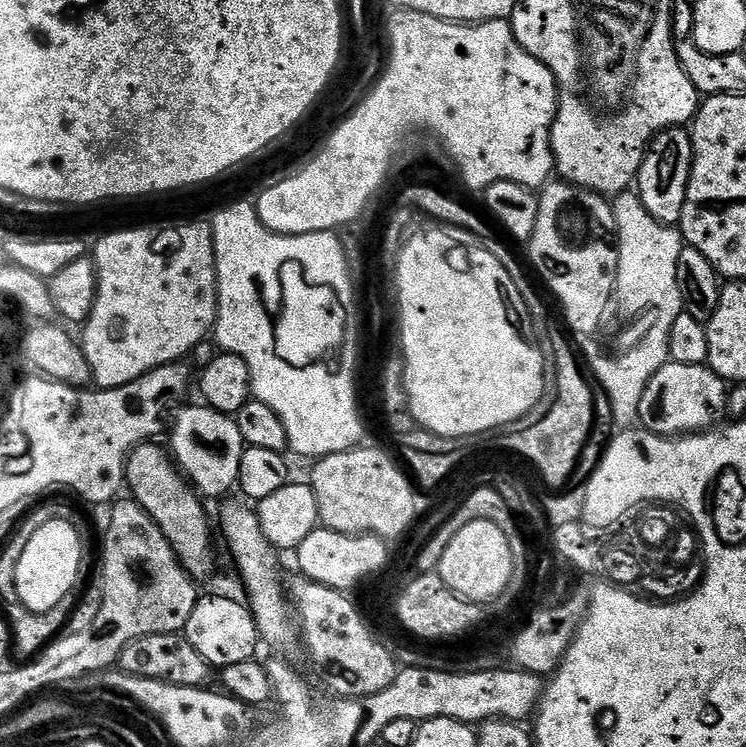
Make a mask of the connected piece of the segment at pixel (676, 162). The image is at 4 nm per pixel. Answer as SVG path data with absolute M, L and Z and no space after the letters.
M683 127L667 128L652 138L634 181L642 206L662 224L679 225L692 169L692 137Z

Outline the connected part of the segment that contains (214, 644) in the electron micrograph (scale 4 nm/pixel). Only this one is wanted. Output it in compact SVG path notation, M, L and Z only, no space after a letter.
M201 595L182 635L188 639L190 646L194 646L194 650L198 650L200 657L216 670L253 659L257 655L256 647L261 647L262 644L260 631L252 617L252 609L247 603L240 601L239 604L228 596Z

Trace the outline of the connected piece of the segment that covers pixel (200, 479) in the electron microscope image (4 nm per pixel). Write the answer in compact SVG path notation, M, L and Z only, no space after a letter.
M198 404L194 408L183 408L175 413L176 421L173 424L171 421L170 424L170 455L203 497L208 499L222 496L237 485L238 467L246 447L242 434L239 433L235 419L227 413L215 411L204 404Z

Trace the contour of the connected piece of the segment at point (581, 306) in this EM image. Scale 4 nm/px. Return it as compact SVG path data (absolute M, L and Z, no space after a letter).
M549 182L539 193L538 218L532 239L527 241L526 248L532 255L533 266L540 271L541 278L556 295L556 300L564 311L569 333L572 331L580 336L594 335L608 312L608 303L613 303L618 270L615 227L616 219L612 213L611 203L598 192L592 192L589 188L579 188L576 184L567 182Z

